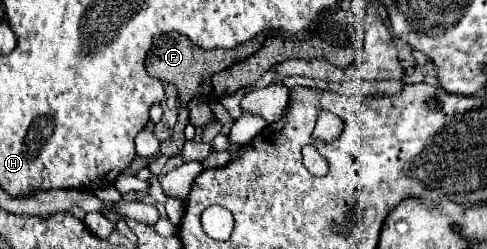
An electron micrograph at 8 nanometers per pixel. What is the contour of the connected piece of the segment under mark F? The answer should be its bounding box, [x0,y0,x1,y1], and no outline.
[147,33,267,107]

